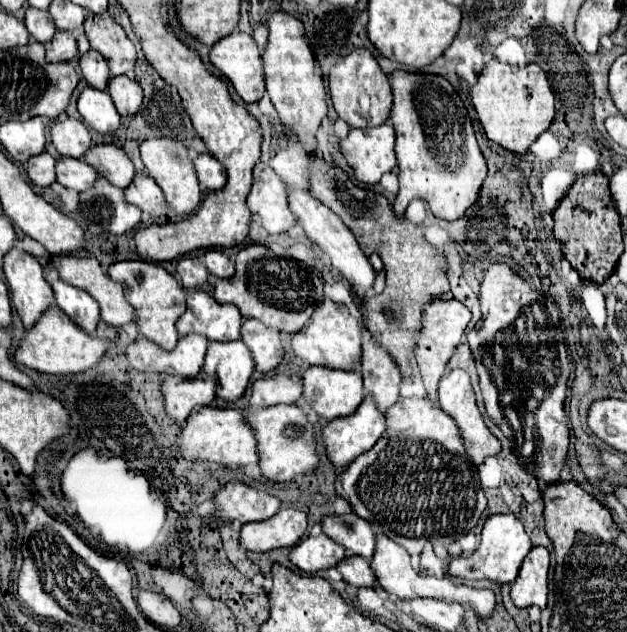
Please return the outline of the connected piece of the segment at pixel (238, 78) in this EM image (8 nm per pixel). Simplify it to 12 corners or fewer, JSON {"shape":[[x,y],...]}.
{"shape":[[233,31],[211,47],[211,63],[245,103],[265,93],[251,35]]}

